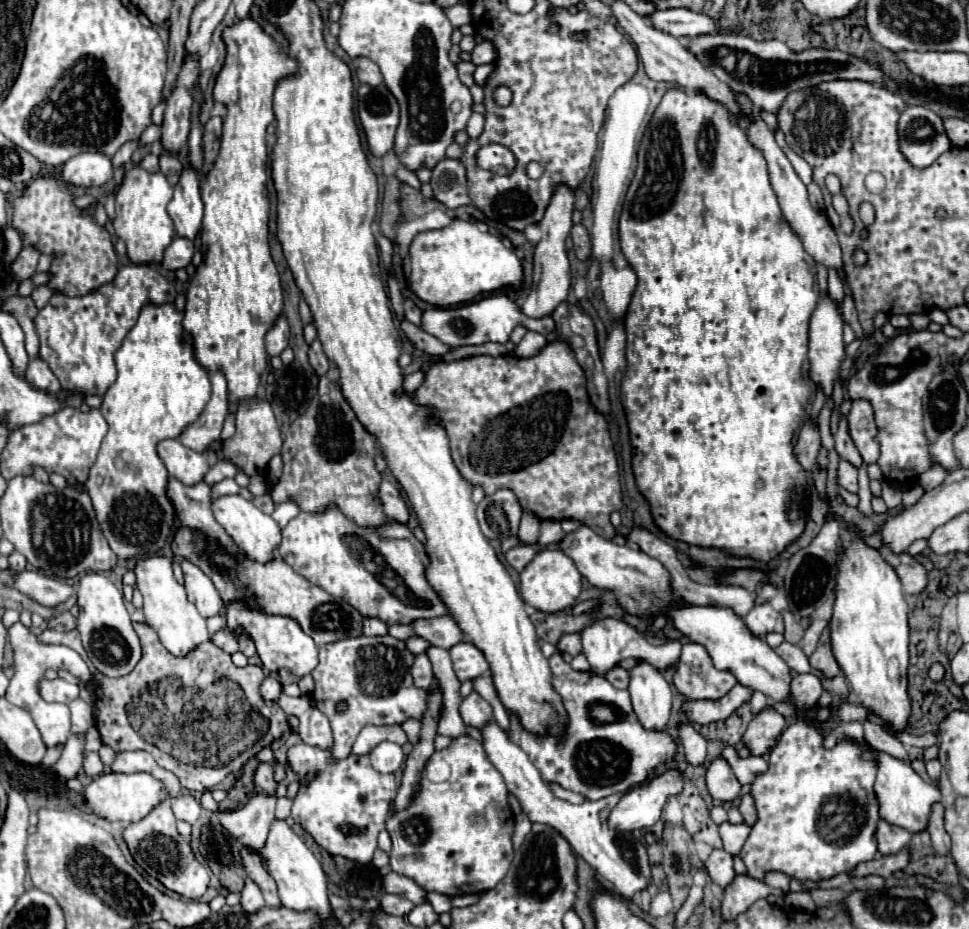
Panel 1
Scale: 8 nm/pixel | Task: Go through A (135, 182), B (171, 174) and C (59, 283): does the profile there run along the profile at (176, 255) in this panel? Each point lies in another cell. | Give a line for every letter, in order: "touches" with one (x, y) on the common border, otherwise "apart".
A: touches (166, 248)
B: apart
C: apart

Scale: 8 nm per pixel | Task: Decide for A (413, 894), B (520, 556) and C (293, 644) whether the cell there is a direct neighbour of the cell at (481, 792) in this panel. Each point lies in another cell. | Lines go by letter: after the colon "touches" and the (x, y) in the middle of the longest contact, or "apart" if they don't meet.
A: touches (410, 878)
B: apart
C: apart

